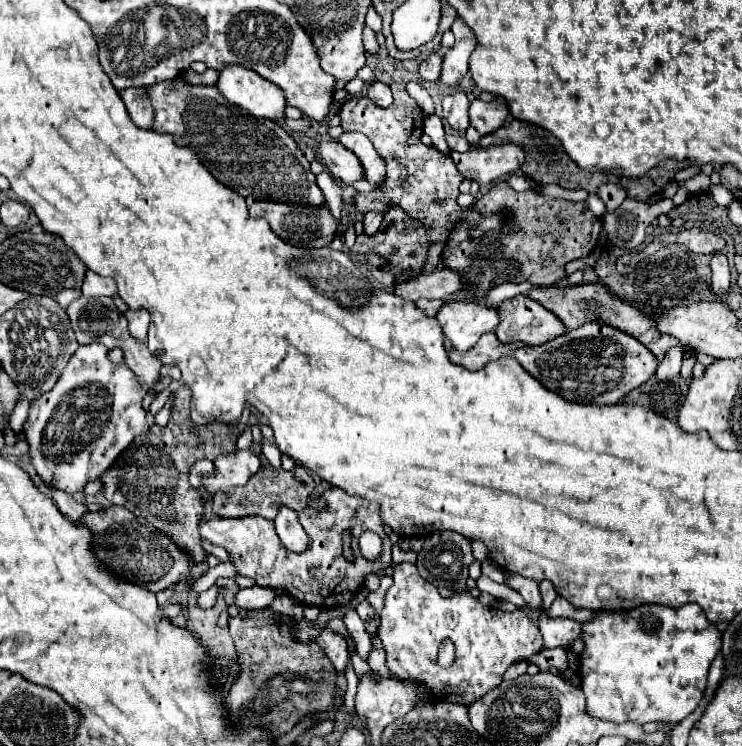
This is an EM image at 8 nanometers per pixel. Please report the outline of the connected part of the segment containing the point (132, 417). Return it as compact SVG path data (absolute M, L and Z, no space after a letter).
M90 343L90 345L82 345L82 347L78 347L78 351L72 355L70 363L64 367L64 371L62 371L58 383L54 385L54 389L48 391L48 393L44 393L44 395L40 395L40 397L32 403L28 421L24 423L24 435L26 435L26 441L28 441L28 445L30 445L28 455L30 455L30 459L32 459L32 465L34 465L36 471L38 471L38 475L40 475L50 487L64 489L66 493L80 493L88 481L98 479L100 473L104 473L106 469L112 467L112 463L116 461L116 457L118 457L118 455L120 455L120 453L134 441L134 437L148 433L146 409L142 407L142 399L146 397L146 393L148 393L148 385L140 385L140 381L136 381L136 375L134 375L124 363L112 363L112 361L108 359L108 349L106 349L106 347L102 347L100 343Z

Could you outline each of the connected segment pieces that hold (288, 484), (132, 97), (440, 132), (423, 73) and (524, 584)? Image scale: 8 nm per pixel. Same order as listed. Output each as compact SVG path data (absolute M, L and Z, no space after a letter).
M296 465L292 471L284 471L284 469L276 469L276 467L274 467L274 471L268 471L264 467L254 477L250 477L248 485L242 485L240 489L230 489L230 493L216 495L212 505L214 505L214 513L220 517L260 515L266 519L274 519L280 505L286 505L294 511L304 509L308 505L308 499L312 493L314 493L314 479L302 465Z
M128 87L120 91L120 97L130 113L130 119L138 127L150 129L154 121L154 113L152 113L152 103L148 101L148 95L146 95L146 87Z
M430 115L426 121L424 121L424 133L430 135L432 139L432 147L436 147L440 153L448 155L450 149L446 145L446 139L444 139L444 127L442 127L442 121L436 117L436 115Z
M432 53L428 59L420 63L420 77L424 81L438 81L440 75L440 65L442 65L442 55Z
M512 573L512 577L508 577L506 583L524 597L530 611L542 609L542 597L540 597L540 589L536 581L526 581L526 577L518 577L516 573Z

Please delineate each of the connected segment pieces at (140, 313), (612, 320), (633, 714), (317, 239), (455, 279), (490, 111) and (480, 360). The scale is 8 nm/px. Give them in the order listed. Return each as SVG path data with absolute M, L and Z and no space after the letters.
M138 309L138 311L126 311L124 313L126 319L128 319L128 329L130 329L130 335L134 339L140 339L140 341L146 341L146 335L148 335L148 327L150 327L150 313L146 309Z
M580 283L580 285L558 285L558 287L538 287L538 289L530 289L528 297L538 301L542 307L546 307L548 311L552 311L568 329L576 329L588 321L600 321L606 325L612 325L628 335L632 335L634 339L638 339L642 345L646 345L656 359L662 359L664 353L670 347L682 347L684 351L688 349L688 345L684 345L682 341L676 341L674 337L668 337L664 333L660 333L656 329L656 315L650 311L644 311L628 301L618 299L616 295L610 295L610 291L600 285L600 283Z
M640 605L626 613L598 611L594 621L582 625L582 639L586 643L584 653L580 655L580 681L586 695L588 713L592 717L624 723L680 723L688 717L704 697L708 667L720 651L722 635L714 623L704 617L700 605L682 605L680 609L664 605Z
M256 201L250 207L252 217L262 217L270 223L272 231L286 243L294 247L328 247L338 231L338 221L332 217L328 207L308 207L308 205L286 205L286 203L274 203L274 201Z
M436 269L432 273L422 273L412 281L400 283L396 285L394 293L410 299L410 301L418 301L420 297L424 299L444 299L450 293L456 293L462 289L460 283L460 275L456 271L450 269Z
M476 99L470 103L468 115L470 115L470 125L484 137L504 125L508 111L506 111L506 103L502 99L496 99L490 103Z
M486 333L480 337L480 341L468 349L468 353L456 353L456 349L452 349L448 355L456 365L462 365L470 371L478 371L482 369L488 361L500 359L504 355L512 355L520 345L504 345L496 339L494 333Z

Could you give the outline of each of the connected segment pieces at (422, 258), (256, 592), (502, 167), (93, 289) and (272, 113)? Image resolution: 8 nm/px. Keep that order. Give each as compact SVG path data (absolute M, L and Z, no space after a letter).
M398 205L388 209L384 215L384 221L380 225L380 229L374 235L360 233L356 237L354 247L350 249L352 259L356 259L358 263L368 265L368 273L372 275L372 279L376 279L382 285L396 285L404 279L408 279L414 273L422 273L426 259L428 259L428 249L430 243L426 239L426 227L422 221L410 217L406 211L402 211Z
M246 587L240 589L234 597L234 605L244 609L244 611L252 611L252 609L266 609L270 605L270 601L276 597L276 593L272 589L264 589L264 587Z
M514 143L494 145L488 149L466 151L466 153L452 151L450 157L458 167L458 171L462 173L462 177L476 181L482 187L514 173L524 163L524 151Z
M88 271L84 277L84 285L82 285L82 293L84 297L114 297L116 295L116 283L112 281L112 277L100 277L98 273Z
M228 65L220 71L218 85L220 93L234 105L240 105L254 117L272 121L284 119L284 93L278 85L266 81L252 69L240 65Z

